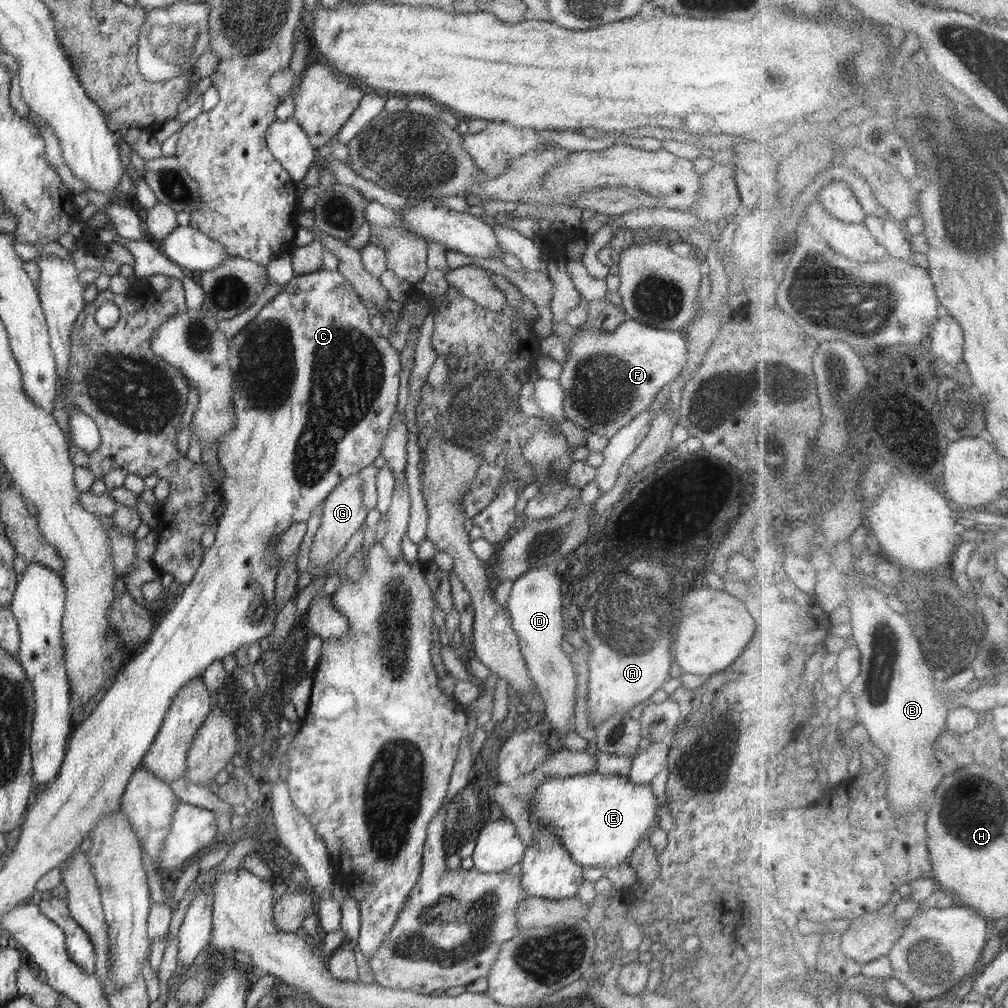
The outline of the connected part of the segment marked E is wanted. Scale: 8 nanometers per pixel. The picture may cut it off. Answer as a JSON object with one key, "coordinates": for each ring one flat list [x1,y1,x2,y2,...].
{"coordinates":[[590,772,567,778,550,778,538,785,533,794,525,794,524,799,526,812,536,819,536,828,550,828,560,837,560,844,570,858,584,869,601,868,607,872,618,864,626,863,638,842,659,828,658,800,651,786,632,784,627,776]]}

